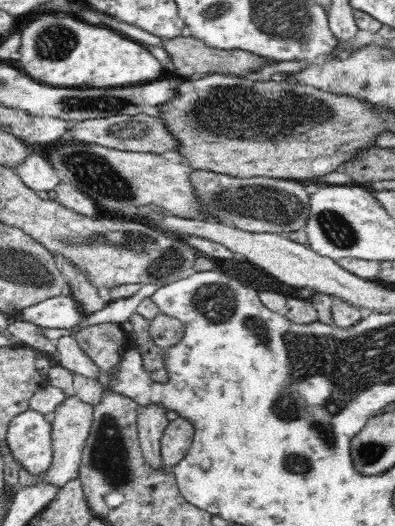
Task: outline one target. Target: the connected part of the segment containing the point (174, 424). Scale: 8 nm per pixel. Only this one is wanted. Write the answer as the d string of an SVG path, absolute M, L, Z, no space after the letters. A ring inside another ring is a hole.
M179 415L169 421L161 439L164 466L175 466L188 453L193 441L194 429L194 424L184 416Z

